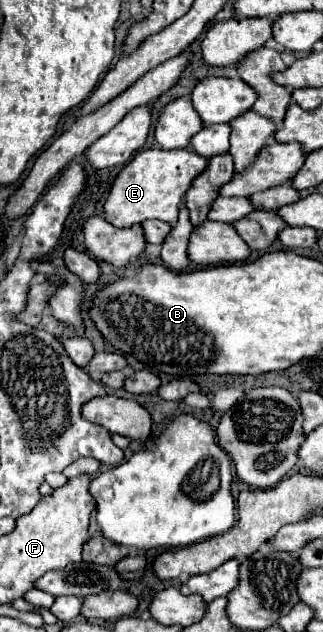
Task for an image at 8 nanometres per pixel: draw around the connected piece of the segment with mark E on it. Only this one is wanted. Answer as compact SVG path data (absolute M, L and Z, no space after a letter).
M142 148L136 156L118 172L116 180L104 202L104 216L116 228L128 228L140 224L142 220L162 220L170 226L176 224L178 206L184 200L184 192L190 188L192 180L206 168L208 160L198 156L188 148L178 150L160 150L160 148Z

